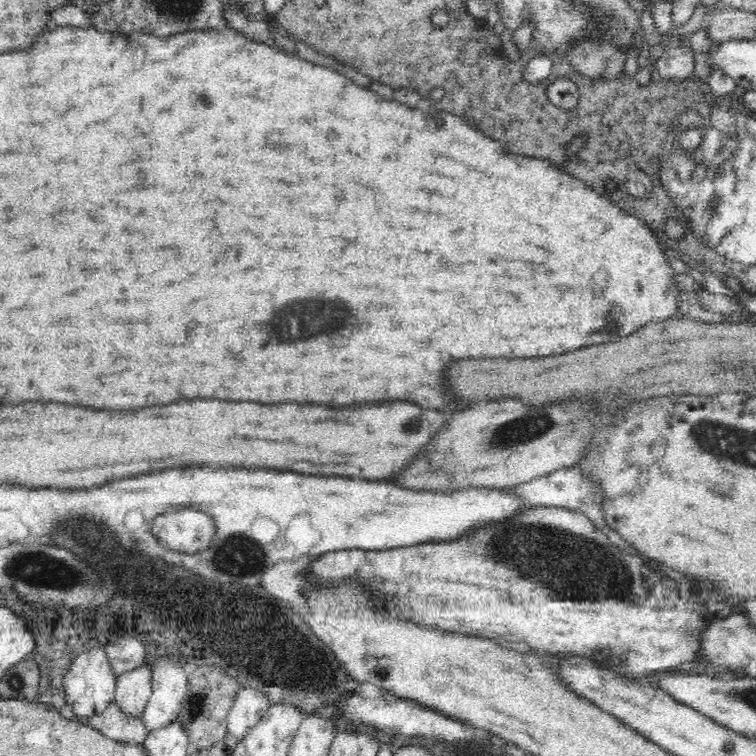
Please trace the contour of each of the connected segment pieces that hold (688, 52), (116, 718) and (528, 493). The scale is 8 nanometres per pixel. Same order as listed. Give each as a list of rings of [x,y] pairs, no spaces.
[[[686,41],[684,44],[674,44],[667,47],[656,62],[659,74],[666,79],[684,80],[691,77],[696,68],[696,56],[692,50],[692,44]]]
[[[116,699],[101,714],[90,716],[84,722],[120,742],[143,744],[149,733],[144,716],[125,712]]]
[[[578,466],[569,469],[560,469],[548,476],[537,477],[536,480],[532,480],[532,482],[528,482],[526,484],[520,484],[520,486],[516,486],[515,488],[520,488],[522,495],[526,496],[526,499],[530,500],[530,503],[534,503],[535,505],[564,508],[582,513],[586,518],[589,519],[590,522],[594,524],[594,527],[596,527],[597,530],[602,531],[602,533],[605,534],[612,543],[616,544],[625,553],[641,557],[641,559],[646,564],[648,564],[648,562],[651,562],[648,559],[648,556],[646,556],[646,558],[642,557],[634,548],[630,547],[630,545],[625,542],[615,531],[611,530],[606,525],[606,519],[604,518],[604,510],[606,510],[606,502],[608,502],[608,493],[606,493],[606,489],[604,489],[602,481],[600,481],[600,479],[594,479],[594,477],[590,475],[590,473],[582,471],[582,467]]]

